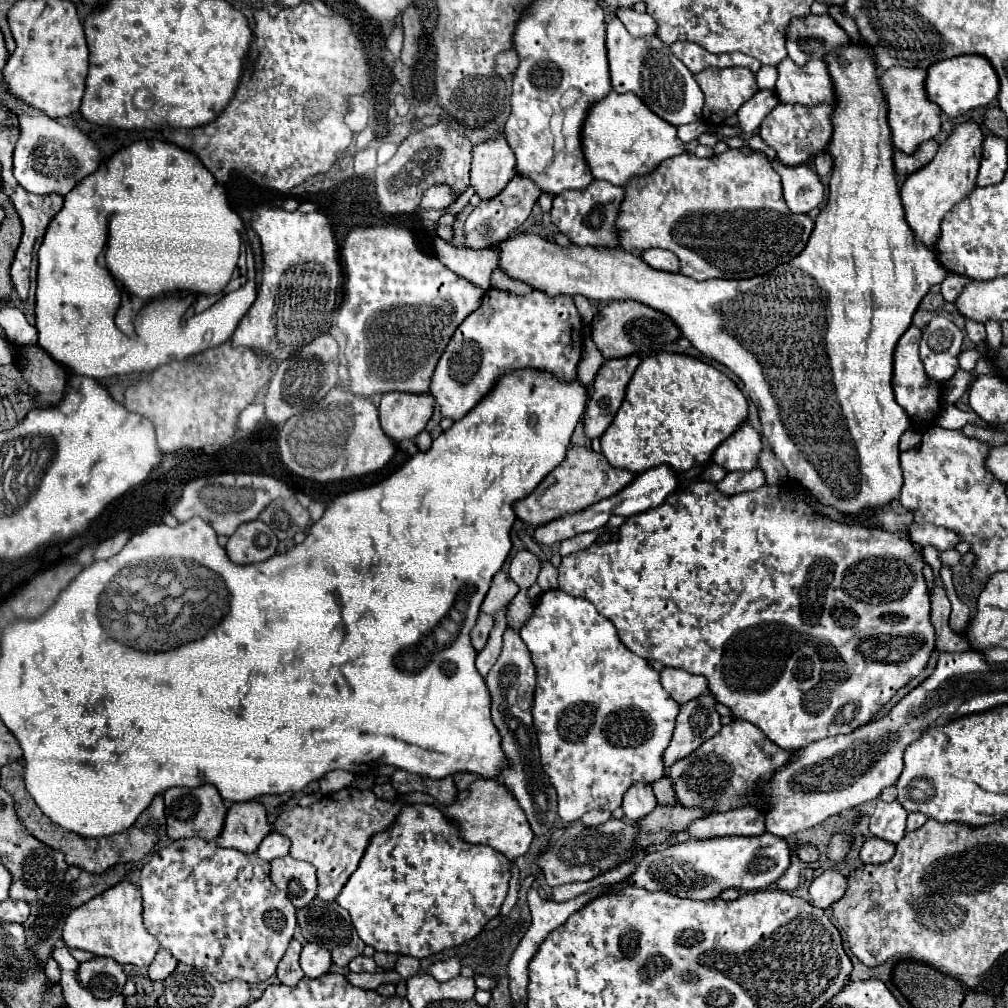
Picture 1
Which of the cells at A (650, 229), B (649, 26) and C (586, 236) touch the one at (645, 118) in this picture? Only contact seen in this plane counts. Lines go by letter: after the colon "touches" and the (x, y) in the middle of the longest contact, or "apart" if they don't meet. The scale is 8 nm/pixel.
A: touches (655, 167)
B: apart
C: touches (609, 182)

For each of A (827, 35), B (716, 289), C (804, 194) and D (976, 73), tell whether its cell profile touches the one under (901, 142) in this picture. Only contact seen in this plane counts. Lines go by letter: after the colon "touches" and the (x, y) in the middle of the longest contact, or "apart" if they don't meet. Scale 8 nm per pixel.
A: apart
B: touches (887, 111)
C: apart
D: touches (926, 94)

